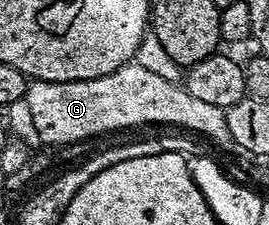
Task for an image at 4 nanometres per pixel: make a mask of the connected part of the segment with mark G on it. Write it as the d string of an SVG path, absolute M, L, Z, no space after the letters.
M129 62L117 69L116 72L108 73L106 76L94 77L92 80L88 81L48 81L45 78L39 78L39 80L34 81L34 79L26 87L25 100L28 102L29 111L31 111L31 117L33 117L33 123L35 123L35 129L38 133L39 140L43 145L47 144L72 144L98 134L104 134L106 132L114 132L122 128L130 128L132 126L140 126L142 124L164 124L166 128L174 128L170 126L180 126L182 130L197 134L204 134L209 136L210 139L227 145L230 142L230 133L228 132L228 124L226 118L226 110L218 105L205 103L204 100L199 100L196 96L192 96L188 93L183 85L179 83L174 83L172 81L166 81L164 78L158 76L156 72L151 72L147 68L142 68L142 66L136 64L135 62Z

